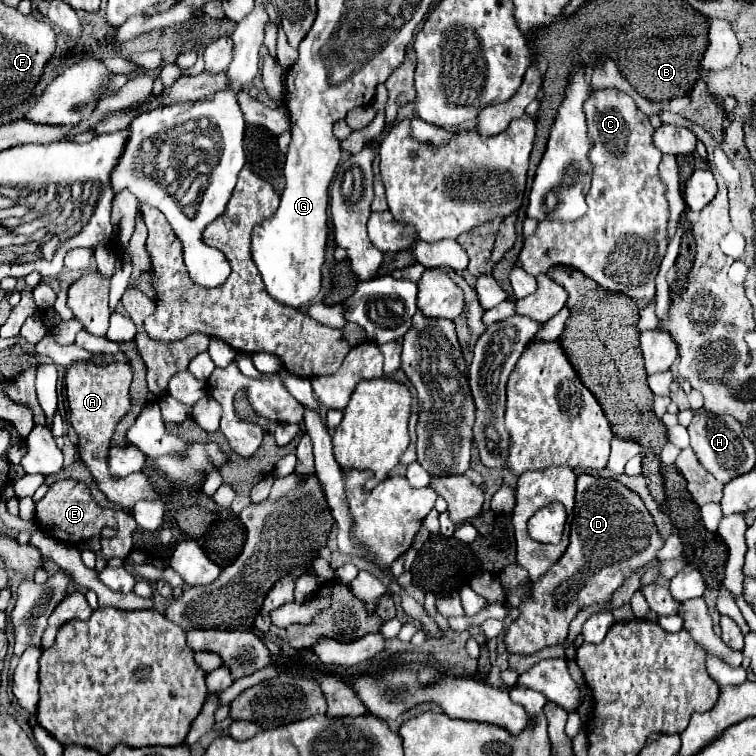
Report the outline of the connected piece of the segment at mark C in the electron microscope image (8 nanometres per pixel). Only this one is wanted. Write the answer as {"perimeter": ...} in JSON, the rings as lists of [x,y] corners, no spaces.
{"perimeter":[[[620,91],[594,93],[592,99],[586,99],[584,113],[592,143],[590,163],[594,165],[592,187],[586,195],[588,213],[570,223],[538,223],[536,233],[524,241],[518,259],[532,277],[546,273],[552,265],[568,265],[604,289],[620,291],[636,301],[652,299],[654,279],[668,245],[668,201],[658,177],[662,153],[652,145],[654,129],[632,97]]]}

